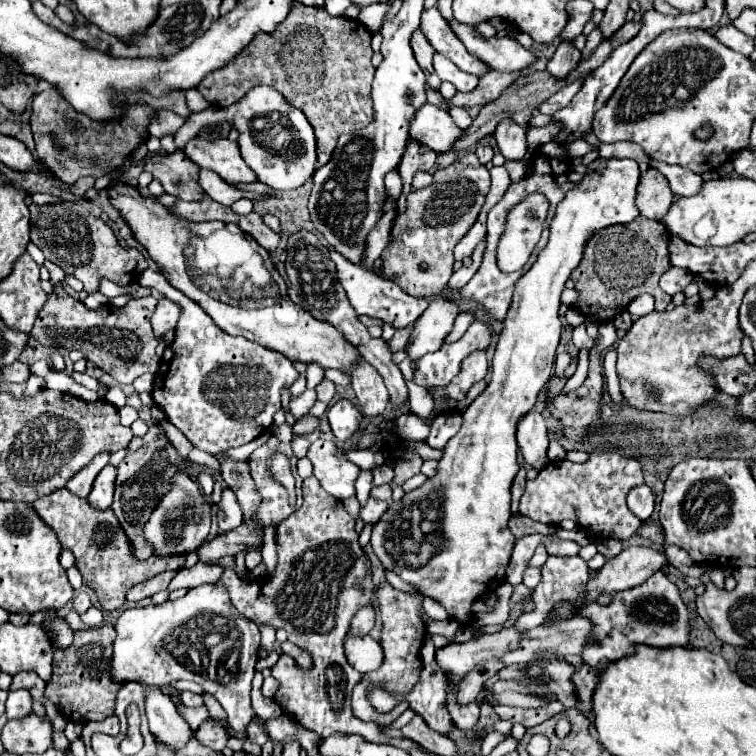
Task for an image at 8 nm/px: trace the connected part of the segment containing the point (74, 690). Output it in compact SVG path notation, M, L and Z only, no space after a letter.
M103 625L99 629L85 629L75 633L75 641L69 649L55 649L53 659L53 677L45 687L45 695L57 705L59 713L73 723L91 723L103 721L113 715L115 695L119 691L119 683L111 681L109 661L113 653L115 629L111 625Z

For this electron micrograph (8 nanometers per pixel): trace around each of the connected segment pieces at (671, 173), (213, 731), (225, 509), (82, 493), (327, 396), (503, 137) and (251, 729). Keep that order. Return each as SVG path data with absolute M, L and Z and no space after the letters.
M651 161L651 167L659 169L665 179L669 181L669 187L675 195L679 197L689 197L689 195L695 195L701 185L703 185L703 179L701 175L693 173L693 171L687 171L685 167L679 167L679 165L667 165L667 163L659 163L659 161Z
M203 721L201 723L201 727L195 731L195 739L199 741L199 743L203 743L203 747L209 747L209 749L213 749L213 751L223 751L225 749L225 745L227 745L227 739L229 739L229 735L227 735L227 731L221 727L221 725L217 725L215 721Z
M225 489L221 501L217 503L217 525L219 525L217 531L231 531L241 523L243 523L243 513L235 499L235 493L231 493L231 489Z
M99 453L89 465L85 465L81 471L77 471L69 481L67 481L67 489L77 495L77 497L87 497L91 491L91 485L95 481L95 477L99 475L99 471L109 463L109 453Z
M323 379L323 381L317 385L317 399L323 401L323 403L329 403L329 401L333 399L333 395L335 395L335 385L333 385L333 381Z
M505 119L495 129L495 139L499 153L507 161L521 161L527 153L527 129L517 127L513 121Z
M254 717L247 728L247 736L250 741L257 745L263 745L269 741L267 737L267 731L265 731L265 723L258 717Z

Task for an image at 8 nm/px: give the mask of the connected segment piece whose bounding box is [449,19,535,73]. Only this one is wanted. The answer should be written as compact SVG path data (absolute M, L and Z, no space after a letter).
M449 19L453 33L461 39L469 53L477 55L491 69L497 71L521 71L535 61L535 55L521 47L513 37L485 39L475 27L461 25L457 19Z

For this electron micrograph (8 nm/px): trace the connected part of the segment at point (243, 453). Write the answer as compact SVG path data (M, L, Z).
M259 437L259 439L251 441L251 443L243 445L243 447L237 447L237 449L229 449L229 451L225 451L225 455L235 457L235 459L247 459L247 457L251 455L251 451L253 451L253 449L257 449L257 447L259 447L259 445L263 445L263 443L265 443L265 437Z

